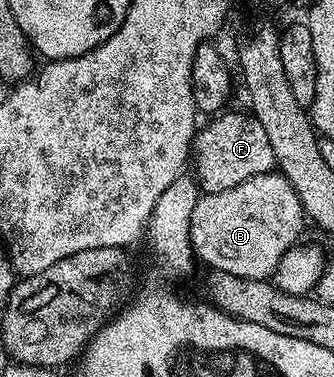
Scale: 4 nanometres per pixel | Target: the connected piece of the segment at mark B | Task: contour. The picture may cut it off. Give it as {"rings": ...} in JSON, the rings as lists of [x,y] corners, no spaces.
{"rings":[[[282,173],[253,175],[229,191],[203,193],[191,212],[189,235],[196,258],[212,270],[258,281],[270,278],[278,261],[300,240],[305,214],[297,191]]]}

